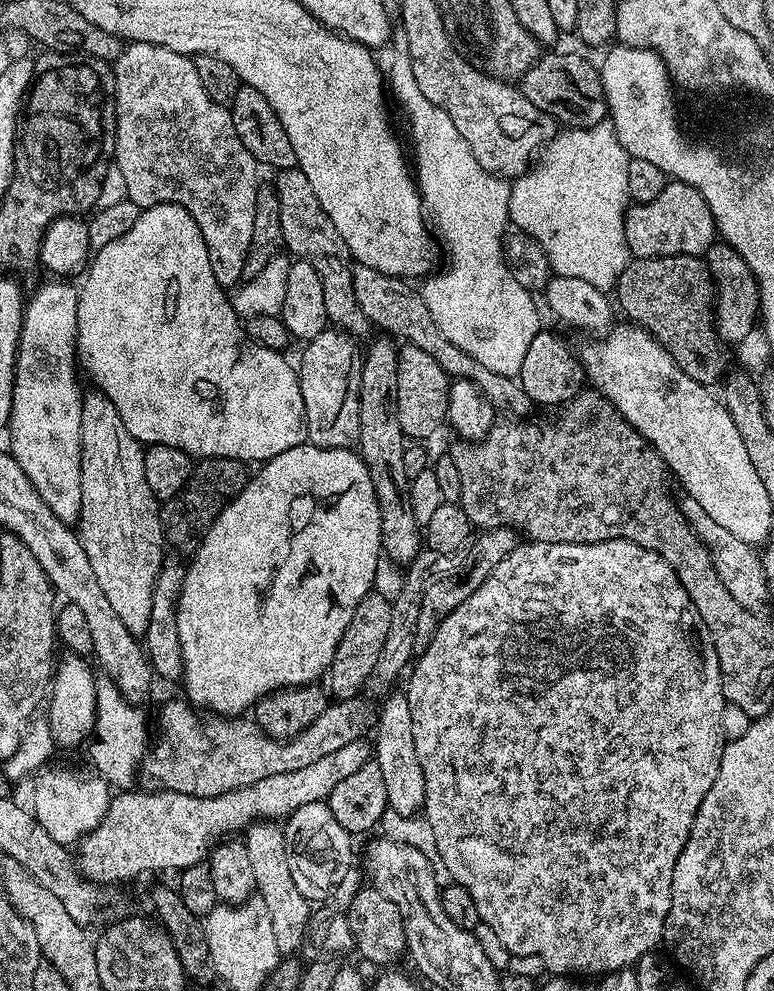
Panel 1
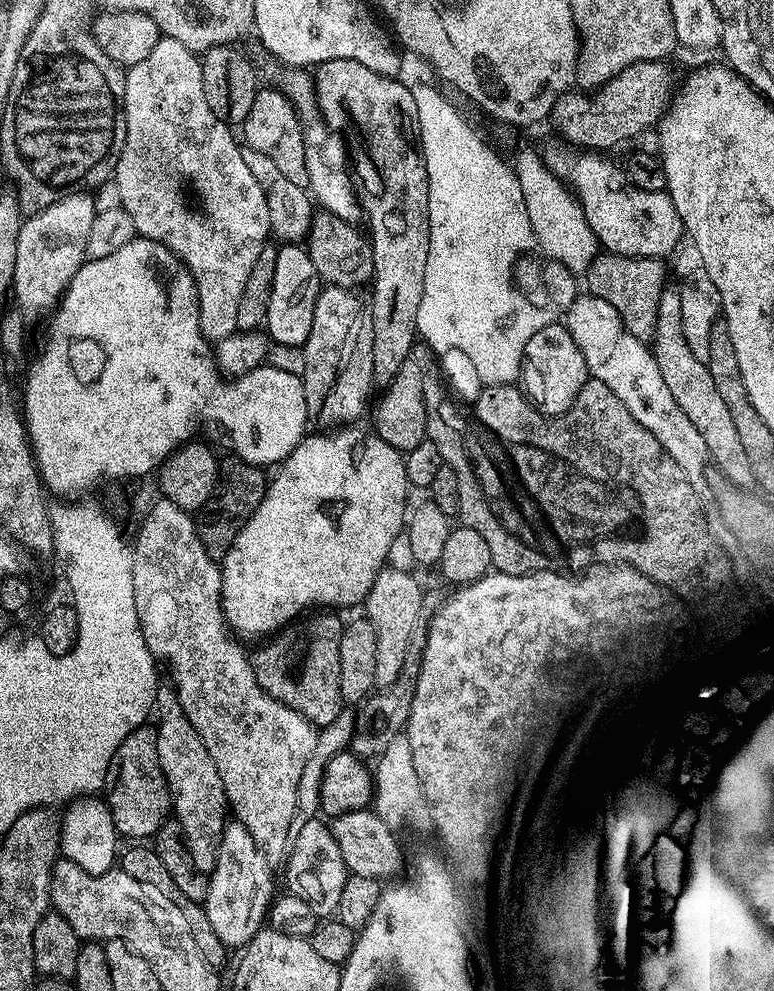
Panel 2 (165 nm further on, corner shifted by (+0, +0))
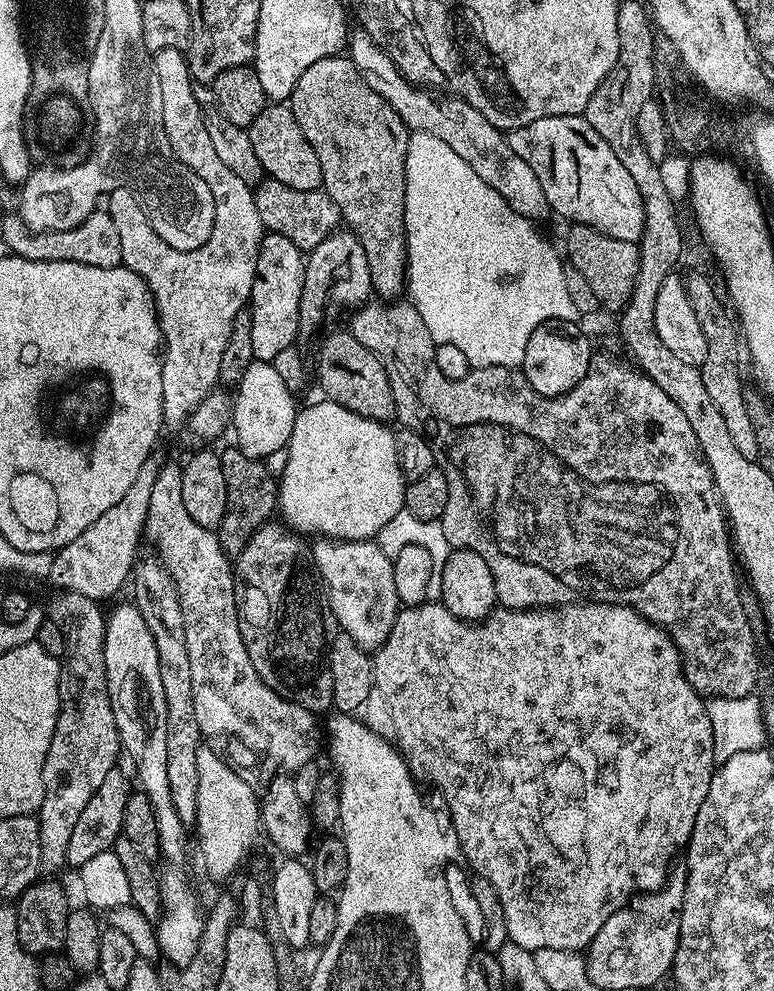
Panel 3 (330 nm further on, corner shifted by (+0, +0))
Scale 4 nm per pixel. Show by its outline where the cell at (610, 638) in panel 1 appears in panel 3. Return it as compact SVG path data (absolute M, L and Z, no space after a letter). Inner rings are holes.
M425 602L415 606L404 606L401 607L399 614L396 615L392 632L386 638L384 645L375 649L372 661L374 687L386 696L387 705L390 706L390 711L394 716L394 727L397 731L394 737L395 743L401 753L407 757L409 767L413 773L418 776L424 774L442 790L446 800L444 802L446 810L452 820L455 832L458 834L463 859L468 860L476 876L486 878L494 886L494 890L497 891L504 912L507 939L531 952L540 948L566 950L567 952L580 952L587 949L588 943L594 938L594 934L598 934L598 930L602 930L602 926L606 926L606 922L612 919L615 912L625 907L633 896L642 892L657 892L659 888L664 887L664 882L668 879L670 865L673 863L673 861L671 862L672 855L679 848L681 851L687 845L689 838L692 837L694 818L698 818L698 810L702 810L702 802L706 802L706 790L710 790L710 782L713 776L716 775L718 767L718 761L714 754L714 730L710 730L710 714L708 713L705 697L699 696L694 690L694 686L690 686L688 677L684 675L684 661L680 655L680 649L676 647L672 637L659 624L654 624L651 620L647 620L636 609L628 607L627 604L615 602L603 602L604 604L588 603L592 602L567 602L559 606L525 608L523 610L500 606L483 622L460 620L439 602Z

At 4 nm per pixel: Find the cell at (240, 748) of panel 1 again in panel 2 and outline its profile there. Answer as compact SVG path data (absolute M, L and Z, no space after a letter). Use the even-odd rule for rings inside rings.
M155 727L135 728L122 742L122 746L118 746L106 774L102 799L108 805L117 833L121 837L129 836L132 842L144 842L155 837L157 828L169 819L168 781L158 762Z

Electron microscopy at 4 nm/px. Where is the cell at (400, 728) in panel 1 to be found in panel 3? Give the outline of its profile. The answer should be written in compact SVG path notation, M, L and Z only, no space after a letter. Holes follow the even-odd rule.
M320 538L315 543L311 545L312 557L316 563L316 569L320 572L320 578L324 582L328 594L328 605L334 614L337 625L342 629L343 635L354 638L356 645L365 650L382 647L392 632L396 615L399 614L402 607L398 598L398 590L394 588L393 557L387 556L380 548L379 543L372 540Z

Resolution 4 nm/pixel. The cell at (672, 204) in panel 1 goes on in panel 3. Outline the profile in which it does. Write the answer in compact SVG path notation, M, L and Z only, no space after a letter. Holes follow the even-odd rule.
M583 115L538 118L538 122L530 122L530 126L511 129L506 137L511 150L537 174L546 194L546 202L556 216L558 214L572 224L585 224L622 242L639 241L644 229L644 207L638 186L634 186L634 178L630 178L622 162L614 158L610 142L605 142L602 134L598 134L598 130L594 130L594 126L590 126Z

